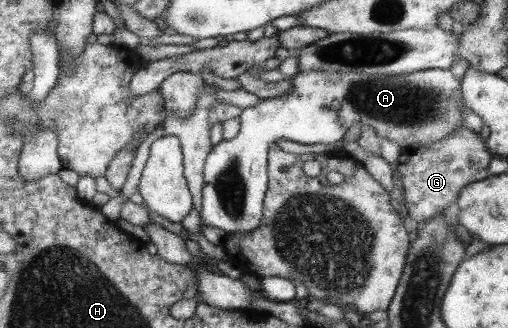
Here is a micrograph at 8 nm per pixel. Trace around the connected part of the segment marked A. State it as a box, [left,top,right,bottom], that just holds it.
[200,68,464,234]

